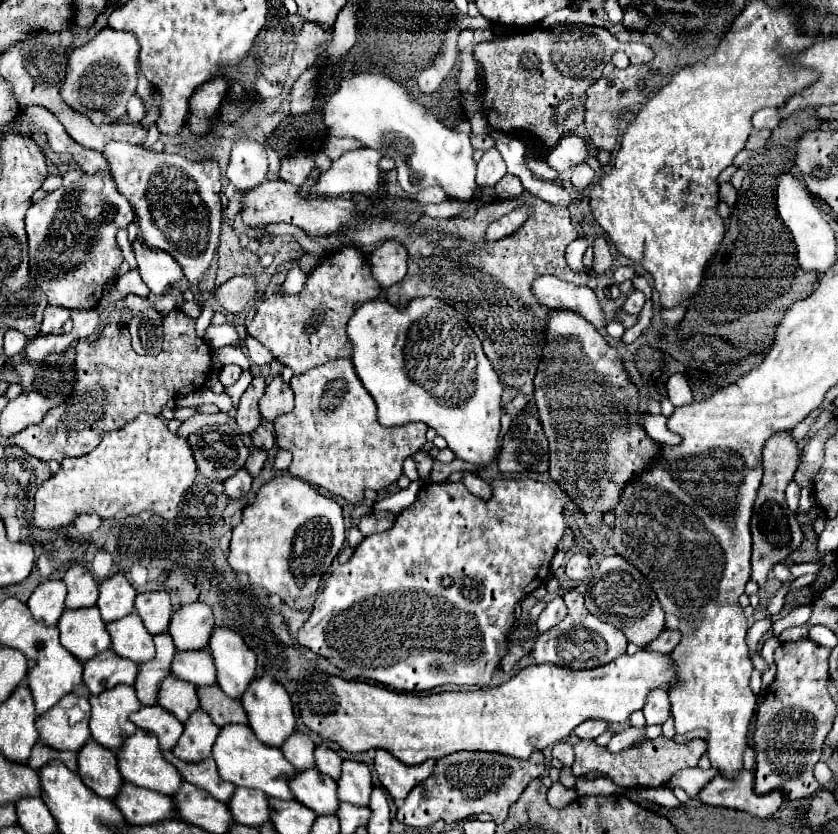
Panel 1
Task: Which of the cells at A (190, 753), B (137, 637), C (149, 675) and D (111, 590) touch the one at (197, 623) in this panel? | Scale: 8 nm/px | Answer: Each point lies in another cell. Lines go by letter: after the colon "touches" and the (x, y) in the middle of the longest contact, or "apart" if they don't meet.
A: apart
B: apart
C: touches (172, 640)
D: apart

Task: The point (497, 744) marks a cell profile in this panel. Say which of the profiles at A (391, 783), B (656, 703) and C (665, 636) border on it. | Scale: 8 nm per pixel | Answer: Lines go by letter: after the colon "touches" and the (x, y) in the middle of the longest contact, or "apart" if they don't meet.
A: touches (403, 762)
B: touches (649, 694)
C: touches (657, 651)

